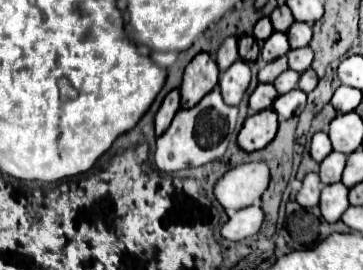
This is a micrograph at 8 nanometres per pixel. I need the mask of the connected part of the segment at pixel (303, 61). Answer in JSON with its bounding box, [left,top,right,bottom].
[286,47,312,71]

